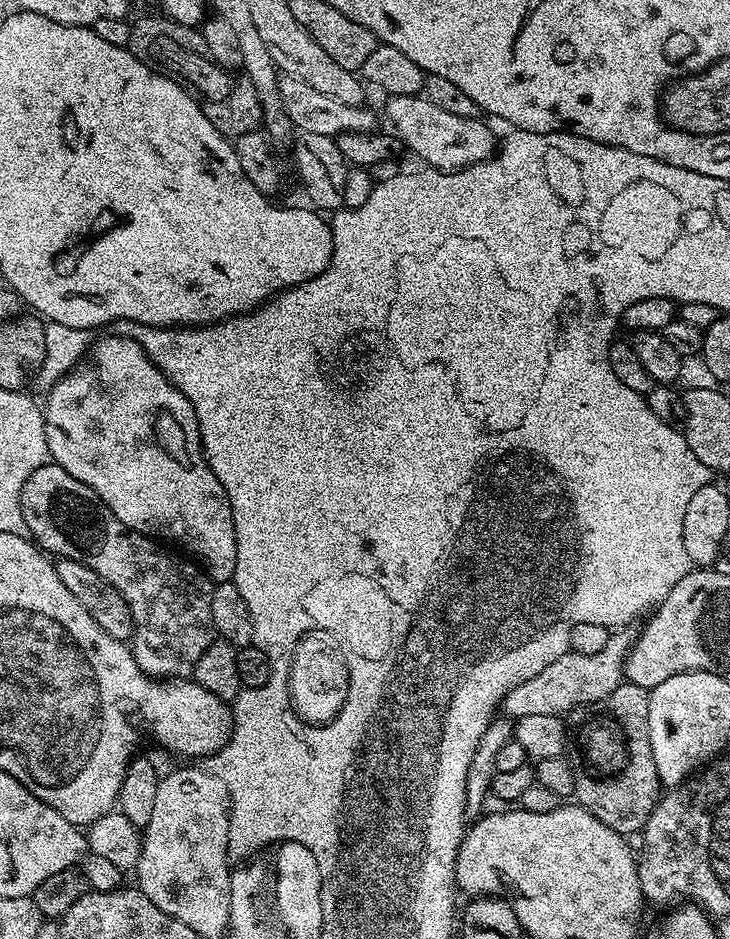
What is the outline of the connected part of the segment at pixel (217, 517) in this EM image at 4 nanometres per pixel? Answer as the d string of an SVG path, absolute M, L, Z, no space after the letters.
M119 334L108 336L105 340L97 339L90 349L90 358L81 360L76 367L69 370L53 388L47 389L46 396L48 396L48 401L43 401L42 407L51 463L62 466L62 470L66 470L66 474L70 474L70 478L78 478L78 482L90 486L90 490L94 490L94 494L98 494L98 498L103 504L127 528L132 528L134 531L140 532L144 536L153 537L160 542L173 540L177 544L175 547L177 549L185 548L185 550L180 550L187 553L199 567L203 568L208 573L208 577L216 584L229 583L238 558L238 546L234 534L234 514L230 506L230 498L226 498L226 490L222 490L222 482L218 482L218 478L214 478L214 470L210 470L208 460L204 456L204 447L200 441L200 427L198 426L198 418L194 414L194 406L188 401L186 394L179 392L164 377L162 370L147 356L142 350L142 346L138 346L138 342L134 342L131 336Z

